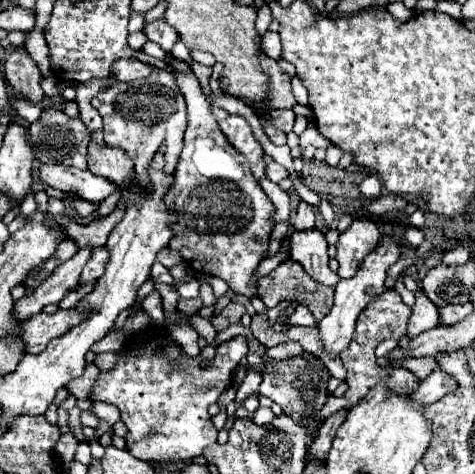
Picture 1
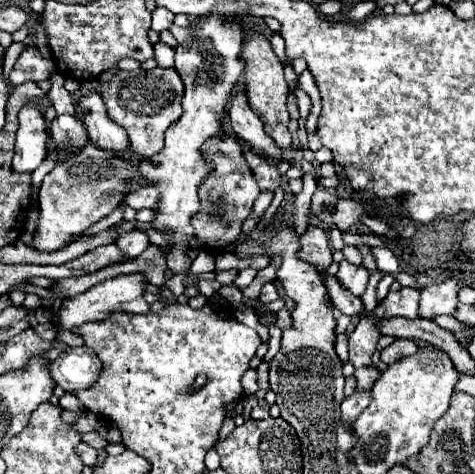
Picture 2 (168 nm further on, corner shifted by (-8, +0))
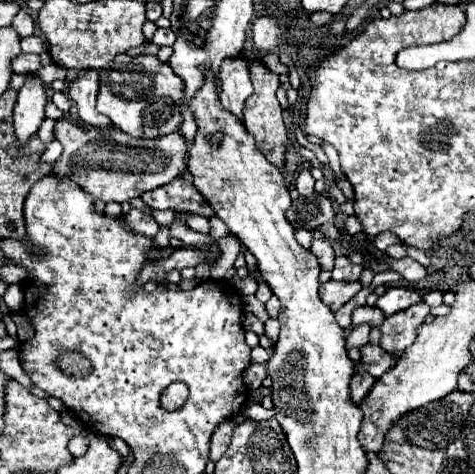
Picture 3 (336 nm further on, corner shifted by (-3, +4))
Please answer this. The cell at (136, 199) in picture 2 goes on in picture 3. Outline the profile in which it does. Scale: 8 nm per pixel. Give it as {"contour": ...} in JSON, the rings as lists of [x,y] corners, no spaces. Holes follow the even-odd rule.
{"contour":[[[175,179],[159,189],[147,191],[141,195],[141,199],[153,207],[153,209],[173,209],[173,211],[191,211],[203,217],[213,217],[213,207],[205,201],[205,197],[195,189],[193,181],[187,179]]]}

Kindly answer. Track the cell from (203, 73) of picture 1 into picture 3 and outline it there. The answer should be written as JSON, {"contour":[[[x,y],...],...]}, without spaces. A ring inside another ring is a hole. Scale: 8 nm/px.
{"contour":[[[158,28],[153,35],[152,43],[158,46],[172,46],[177,35],[170,28]]]}

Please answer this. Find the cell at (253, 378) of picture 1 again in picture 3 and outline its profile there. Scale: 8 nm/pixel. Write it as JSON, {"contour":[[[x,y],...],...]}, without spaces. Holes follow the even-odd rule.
{"contour":[[[313,239],[313,243],[311,243],[311,251],[315,253],[315,257],[317,257],[321,269],[327,269],[327,271],[333,269],[335,251],[333,251],[333,247],[331,247],[327,241],[323,241],[323,239]]]}

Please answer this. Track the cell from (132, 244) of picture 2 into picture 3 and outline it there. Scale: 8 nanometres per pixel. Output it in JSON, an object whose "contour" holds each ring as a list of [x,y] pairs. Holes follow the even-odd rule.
{"contour":[[[131,209],[127,215],[123,215],[123,223],[127,229],[131,229],[133,233],[139,233],[143,237],[153,237],[159,231],[159,225],[155,223],[155,219],[137,209]]]}

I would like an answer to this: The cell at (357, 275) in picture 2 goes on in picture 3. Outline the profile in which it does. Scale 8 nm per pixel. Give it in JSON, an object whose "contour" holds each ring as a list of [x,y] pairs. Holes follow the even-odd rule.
{"contour":[[[331,279],[319,287],[319,295],[331,307],[331,311],[337,311],[355,293],[359,293],[359,289],[361,289],[359,281],[335,281],[335,279]]]}

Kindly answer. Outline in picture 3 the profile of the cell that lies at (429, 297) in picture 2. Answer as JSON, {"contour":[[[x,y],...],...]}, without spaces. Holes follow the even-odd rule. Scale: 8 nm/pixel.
{"contour":[[[421,299],[419,303],[411,305],[411,309],[403,309],[391,317],[385,319],[381,329],[381,347],[389,353],[401,355],[405,347],[409,347],[415,341],[417,327],[423,323],[423,319],[429,315],[431,307]]]}

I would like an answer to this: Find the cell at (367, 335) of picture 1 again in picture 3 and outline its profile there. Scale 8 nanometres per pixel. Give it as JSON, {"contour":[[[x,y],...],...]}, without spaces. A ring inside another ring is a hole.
{"contour":[[[389,287],[379,299],[377,299],[377,307],[381,311],[385,311],[387,315],[393,315],[397,311],[403,311],[407,307],[411,307],[413,303],[421,301],[421,295],[415,289],[409,287]]]}

